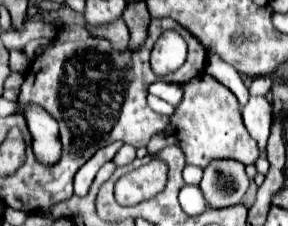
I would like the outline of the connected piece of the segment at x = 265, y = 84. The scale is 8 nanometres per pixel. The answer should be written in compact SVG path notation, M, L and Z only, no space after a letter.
M269 75L257 77L251 82L249 86L249 92L251 96L256 96L256 94L262 94L265 96L271 87L272 81Z

